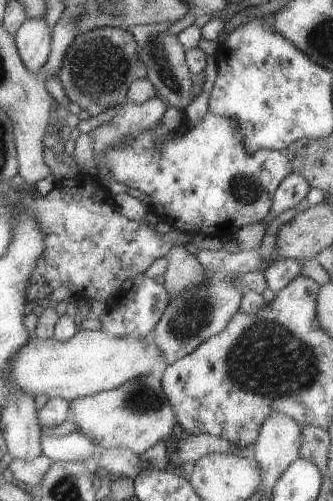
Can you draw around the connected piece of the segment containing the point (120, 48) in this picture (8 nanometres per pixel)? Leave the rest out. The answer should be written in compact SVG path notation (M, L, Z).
M98 27L74 36L62 56L58 79L68 101L95 117L108 108L125 104L129 85L145 75L134 36L126 29Z

